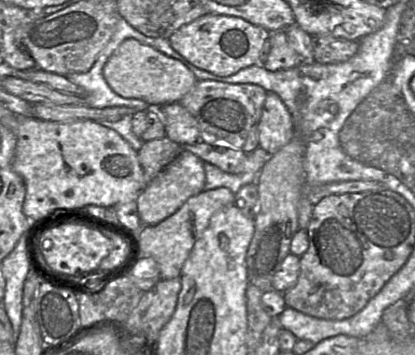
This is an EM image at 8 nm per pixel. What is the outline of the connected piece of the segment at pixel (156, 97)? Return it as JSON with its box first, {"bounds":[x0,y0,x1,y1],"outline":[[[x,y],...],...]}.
{"bounds":[103,39,198,108],"outline":[[[125,39],[103,67],[108,86],[123,98],[144,101],[150,108],[178,103],[198,79],[182,62],[136,39]]]}

